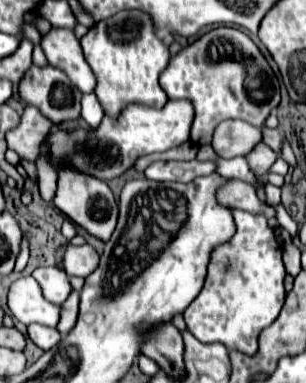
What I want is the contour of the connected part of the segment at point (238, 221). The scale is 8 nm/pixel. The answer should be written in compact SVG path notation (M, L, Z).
M234 210L236 233L230 241L218 245L208 263L208 275L202 293L184 311L186 327L202 343L222 343L228 351L240 351L254 357L258 335L272 325L284 305L284 263L282 247L264 215Z

